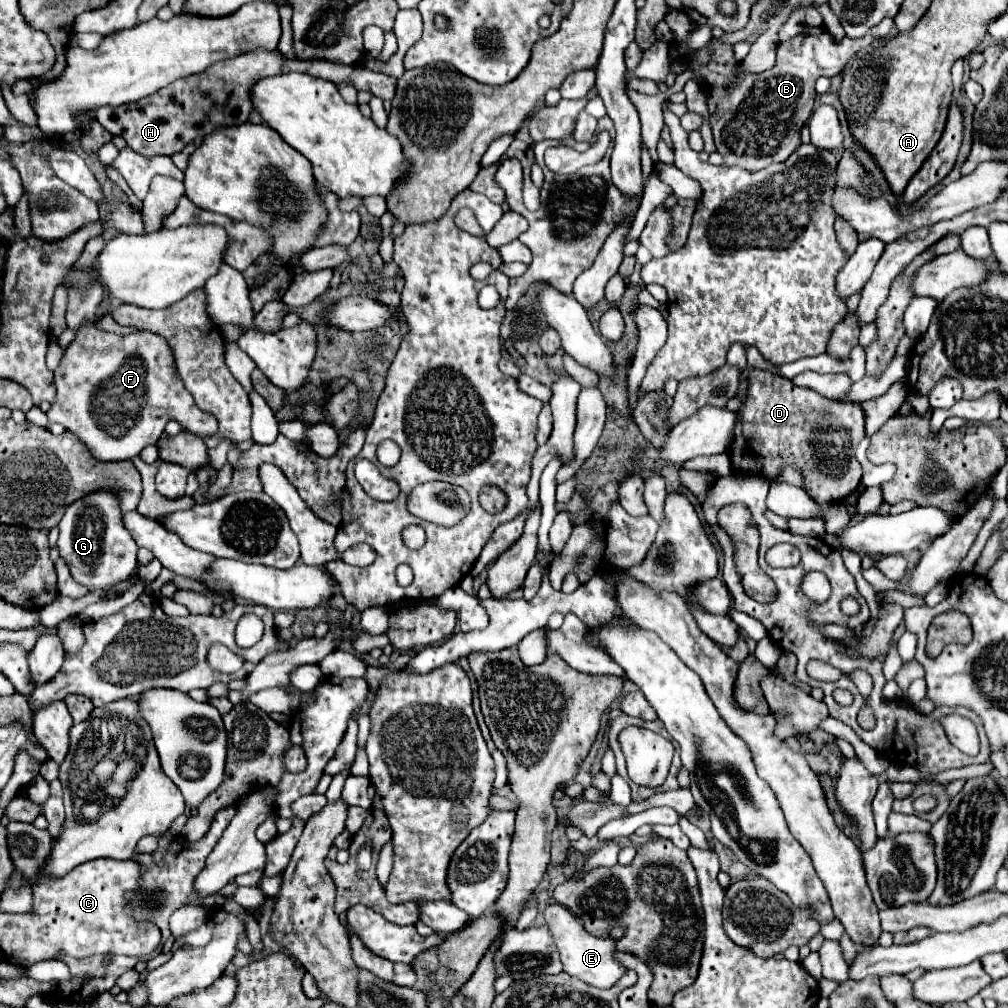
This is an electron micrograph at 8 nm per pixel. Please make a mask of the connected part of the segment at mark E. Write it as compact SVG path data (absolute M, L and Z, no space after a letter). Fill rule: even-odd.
M550 904L544 910L544 920L550 926L550 934L556 942L556 948L558 948L558 954L560 954L560 960L562 960L562 966L564 966L566 974L576 976L582 982L598 986L598 988L610 988L626 972L626 968L620 966L612 956L614 950L616 950L614 942L588 934L584 930L580 918L576 918L576 914L572 914L568 908L564 908L560 904Z

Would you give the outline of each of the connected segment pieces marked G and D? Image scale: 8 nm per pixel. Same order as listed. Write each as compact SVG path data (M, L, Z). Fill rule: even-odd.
M100 490L76 500L68 506L60 524L58 550L60 558L66 560L70 574L76 582L86 586L90 592L100 592L100 600L108 600L108 590L118 582L126 580L136 568L138 546L122 526L122 512L118 494L114 490Z
M748 368L750 392L736 422L736 440L744 438L746 448L756 458L734 462L736 474L760 474L772 478L782 466L794 464L806 478L806 492L816 502L840 502L842 496L858 488L862 466L854 460L856 446L864 438L866 412L860 404L838 404L810 388L792 384L788 378L766 370Z

